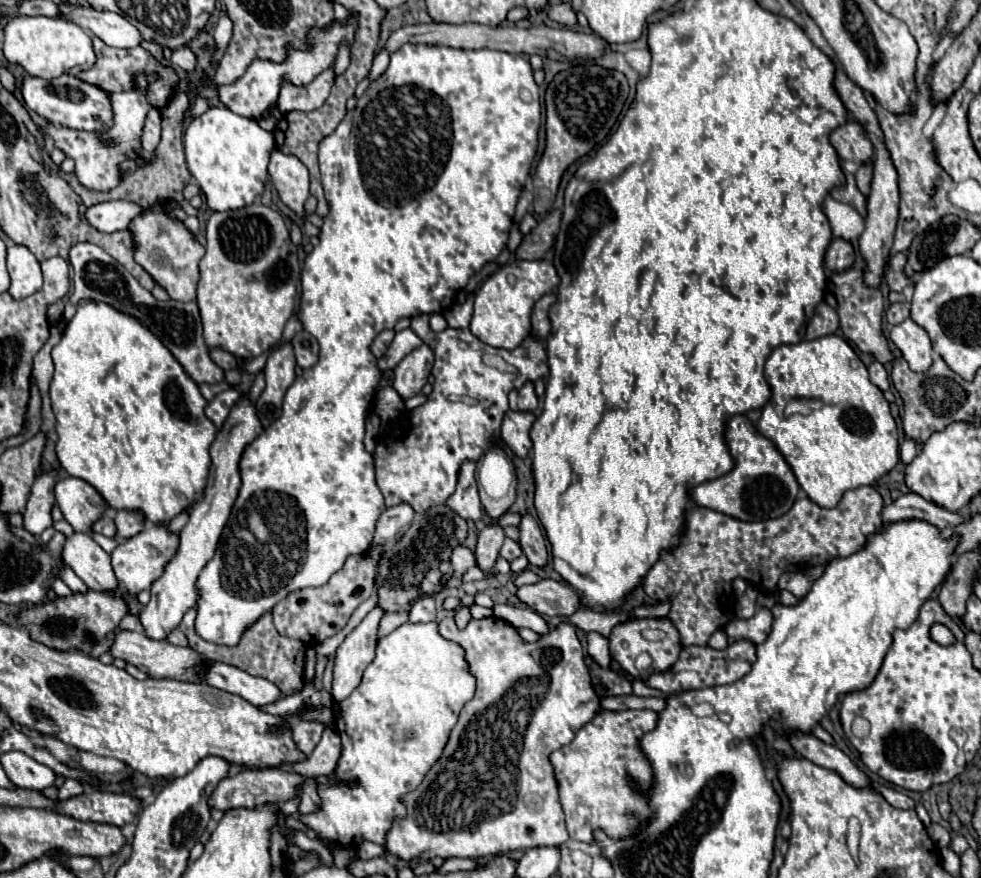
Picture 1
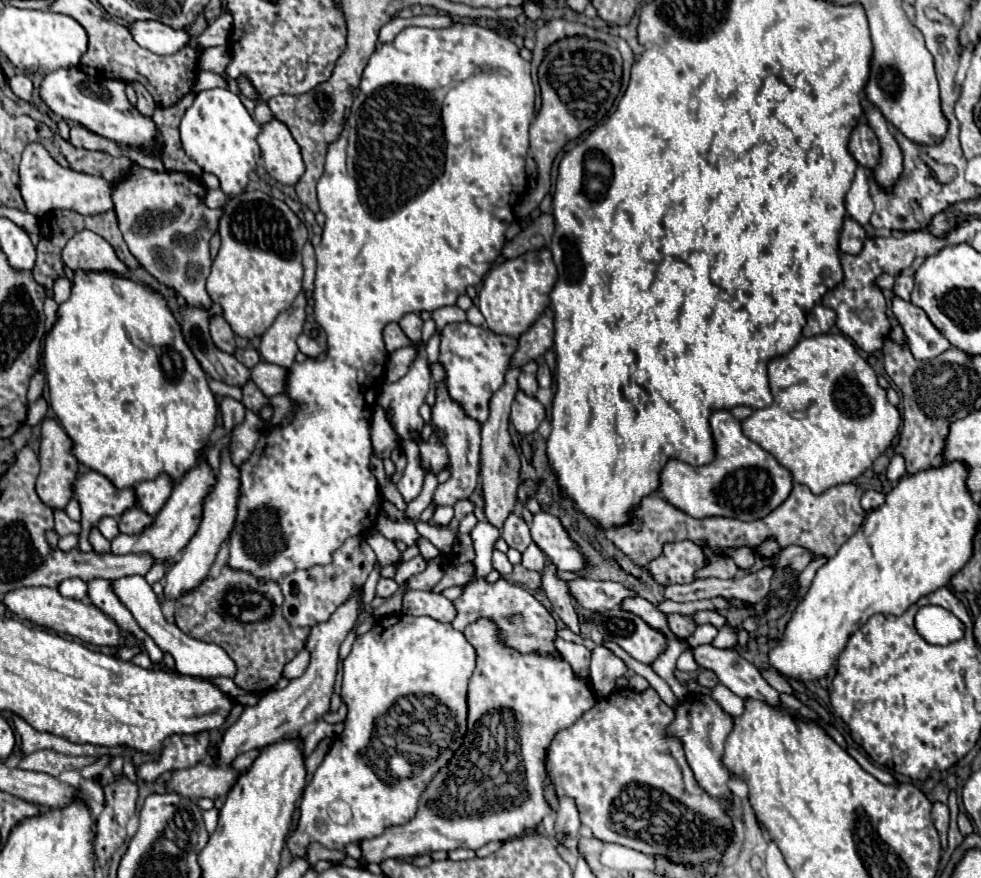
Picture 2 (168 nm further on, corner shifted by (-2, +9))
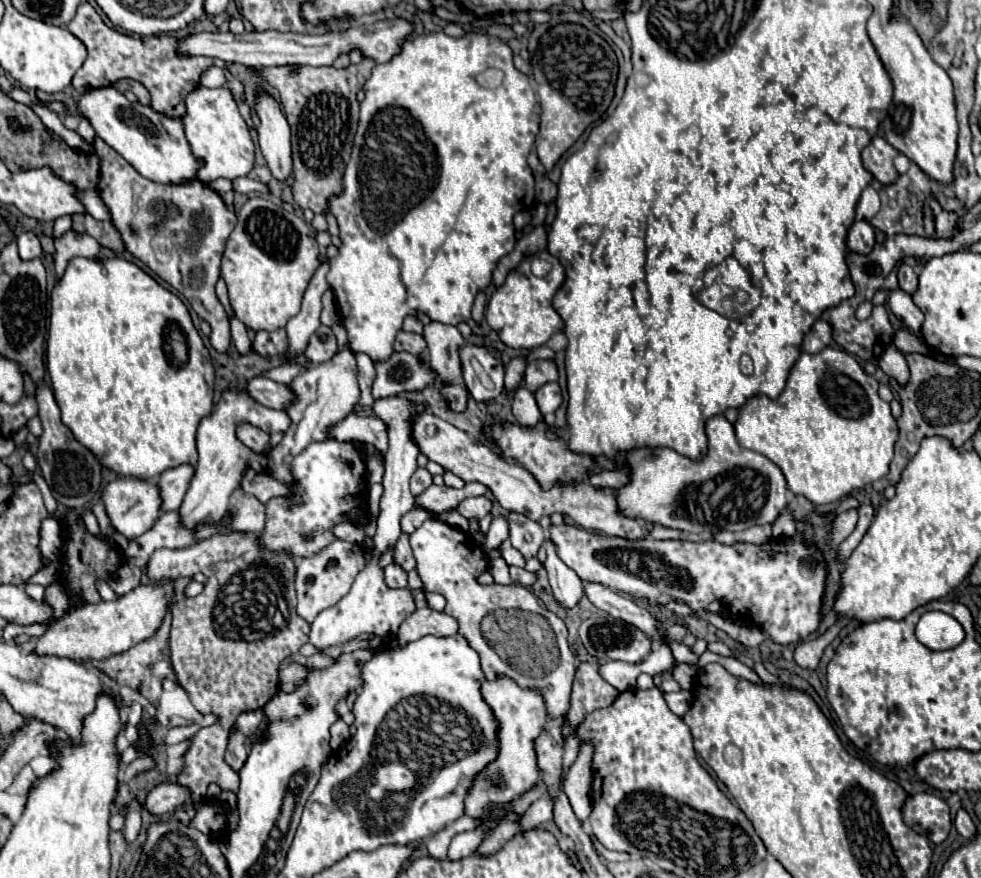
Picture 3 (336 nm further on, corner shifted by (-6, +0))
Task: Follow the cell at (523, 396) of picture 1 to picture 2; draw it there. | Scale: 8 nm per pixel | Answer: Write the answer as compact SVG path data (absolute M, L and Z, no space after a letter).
M528 362L524 364L524 368L520 370L520 376L518 376L518 388L526 394L526 396L534 396L536 390L538 390L538 382L536 382L536 362Z

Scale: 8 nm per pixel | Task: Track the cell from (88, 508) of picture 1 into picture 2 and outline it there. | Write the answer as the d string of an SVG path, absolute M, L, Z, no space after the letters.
M92 470L76 476L76 480L72 482L72 492L82 510L80 550L84 552L88 552L90 548L86 542L86 536L92 528L98 526L100 518L104 516L118 518L124 510L128 510L136 502L134 490L130 488L118 490L106 476Z

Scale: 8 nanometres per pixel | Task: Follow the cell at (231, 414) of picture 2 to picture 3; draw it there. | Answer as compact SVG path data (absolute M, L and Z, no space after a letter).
M248 423L238 425L238 439L246 447L250 447L252 451L256 451L256 453L268 453L270 451L270 435L264 433L258 427L248 425Z

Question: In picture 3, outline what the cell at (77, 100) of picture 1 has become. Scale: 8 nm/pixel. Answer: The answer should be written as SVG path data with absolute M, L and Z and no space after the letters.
M114 87L88 89L82 93L78 109L92 123L96 135L104 139L114 151L118 151L142 177L156 183L180 185L198 179L202 161L194 157L180 119L168 119L168 129L164 127L164 115L148 105L130 103Z

